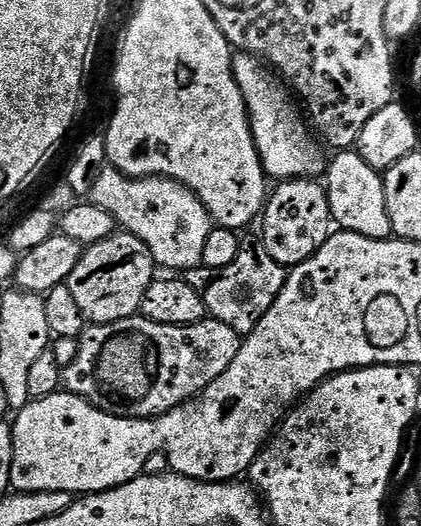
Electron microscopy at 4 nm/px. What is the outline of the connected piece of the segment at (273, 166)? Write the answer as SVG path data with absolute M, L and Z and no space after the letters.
M241 51L234 56L233 76L243 93L253 140L261 164L265 166L266 176L273 178L274 175L277 181L324 176L327 155L313 144L310 128L293 105L286 84L258 56L250 52Z

